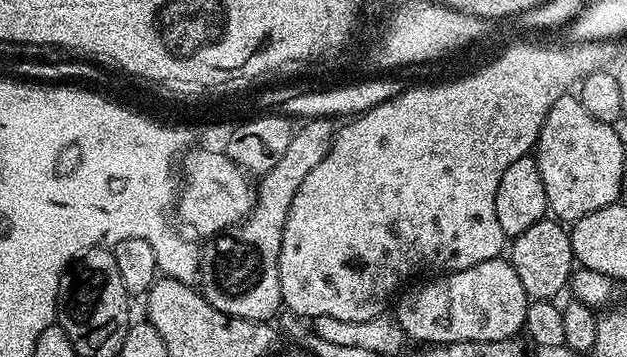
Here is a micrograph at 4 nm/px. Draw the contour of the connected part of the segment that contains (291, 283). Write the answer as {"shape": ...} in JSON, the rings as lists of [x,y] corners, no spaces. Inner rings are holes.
{"shape":[[[601,41],[584,42],[582,44],[563,43],[559,49],[549,49],[546,45],[514,45],[506,49],[491,65],[462,77],[459,81],[446,81],[443,85],[426,85],[423,89],[407,88],[397,97],[382,102],[370,110],[357,114],[347,120],[346,126],[339,128],[334,134],[334,142],[330,144],[328,155],[308,171],[304,183],[300,183],[300,191],[292,199],[292,207],[288,207],[288,219],[284,223],[284,235],[280,247],[280,291],[283,306],[291,309],[298,317],[313,319],[320,315],[332,315],[332,319],[344,319],[352,323],[367,321],[373,317],[381,317],[387,312],[386,304],[390,296],[409,279],[413,273],[430,273],[433,269],[456,273],[470,268],[485,260],[501,258],[508,245],[506,233],[496,220],[496,187],[500,187],[500,175],[516,163],[516,159],[527,156],[538,144],[540,127],[556,99],[575,88],[576,83],[597,69],[603,68],[610,57],[610,45]]]}

